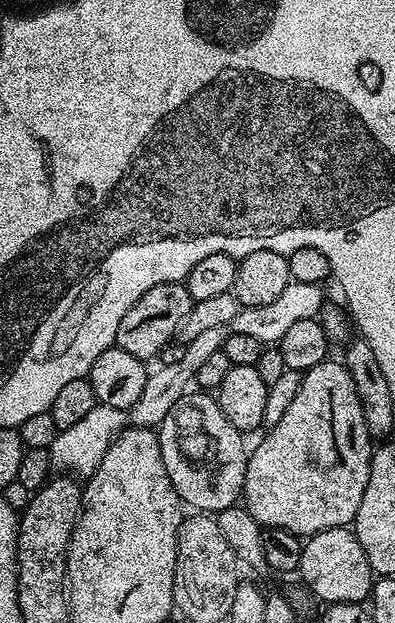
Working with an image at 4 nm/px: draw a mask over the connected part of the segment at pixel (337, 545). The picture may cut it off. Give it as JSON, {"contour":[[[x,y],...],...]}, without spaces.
{"contour":[[[349,527],[319,531],[305,541],[299,577],[305,580],[306,587],[319,600],[325,601],[324,603],[329,605],[339,603],[356,605],[368,602],[375,580],[371,563],[367,563],[367,555],[363,551],[363,547],[359,547],[359,539]]]}

